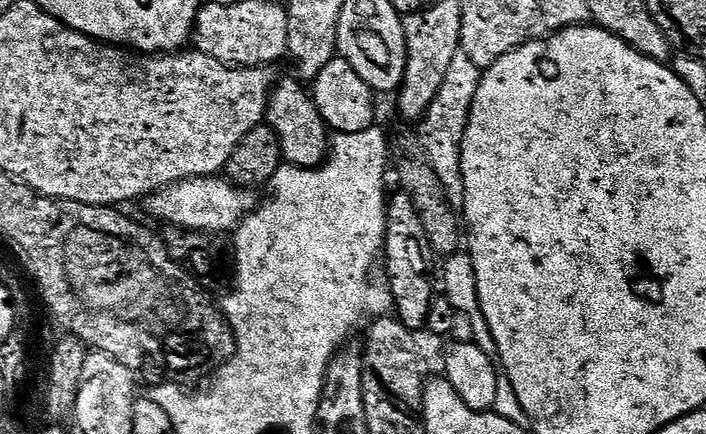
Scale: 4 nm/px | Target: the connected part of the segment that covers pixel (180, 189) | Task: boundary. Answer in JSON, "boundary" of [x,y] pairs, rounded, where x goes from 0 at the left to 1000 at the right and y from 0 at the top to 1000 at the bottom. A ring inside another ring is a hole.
{"boundary":[[[310,403],[276,406],[272,415],[254,415],[249,424],[224,435],[208,454],[203,470],[218,505],[234,507],[234,518],[251,530],[317,539],[312,535],[327,537],[339,525],[347,498],[365,477],[363,449],[361,440],[331,424]]]}

